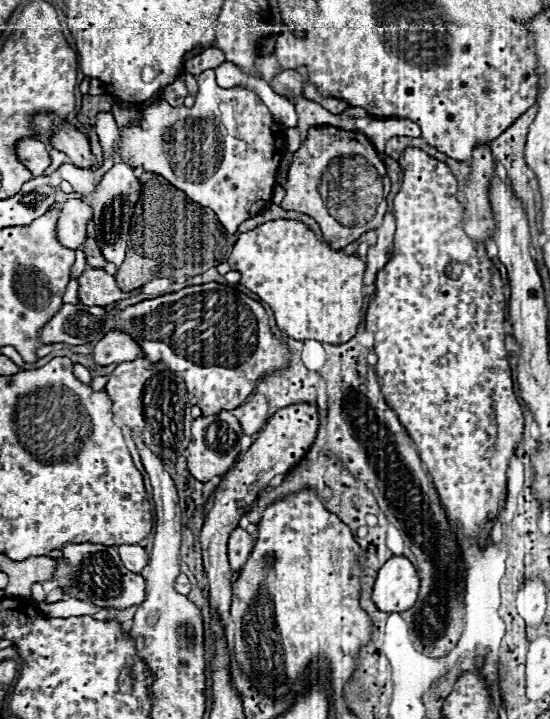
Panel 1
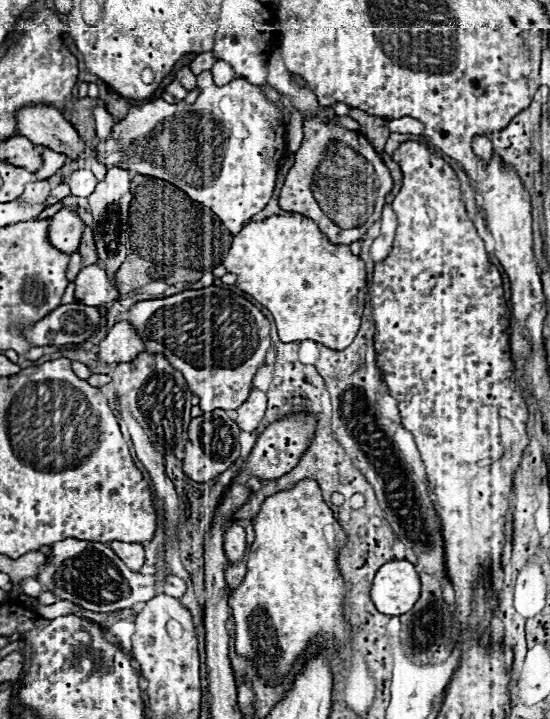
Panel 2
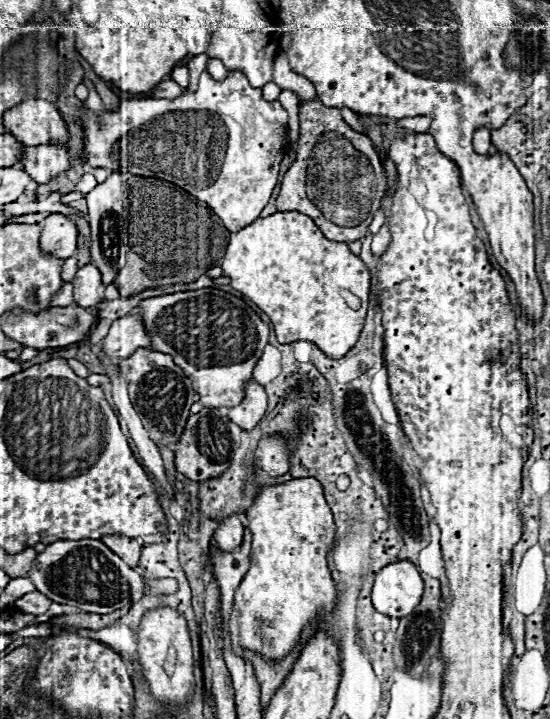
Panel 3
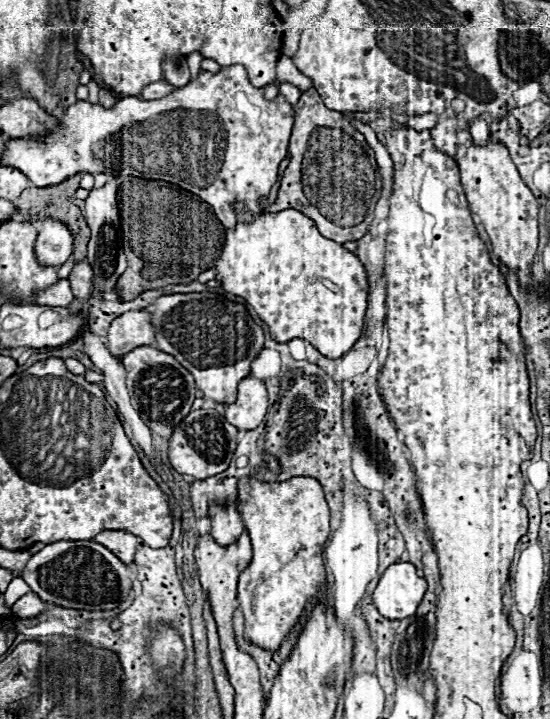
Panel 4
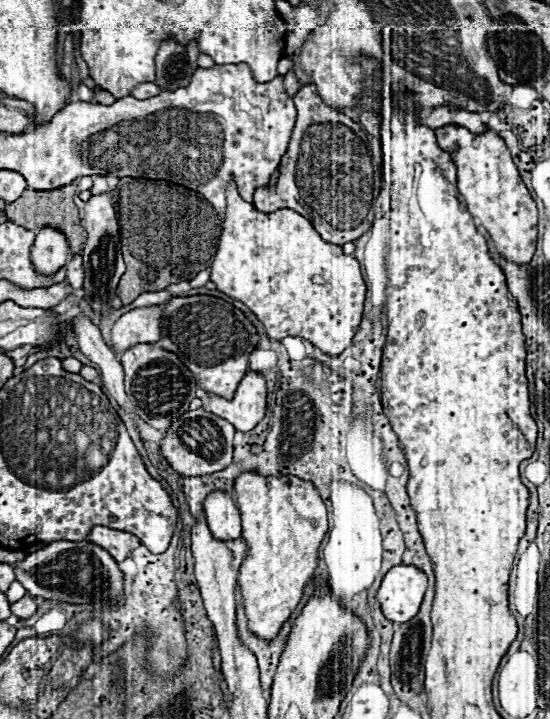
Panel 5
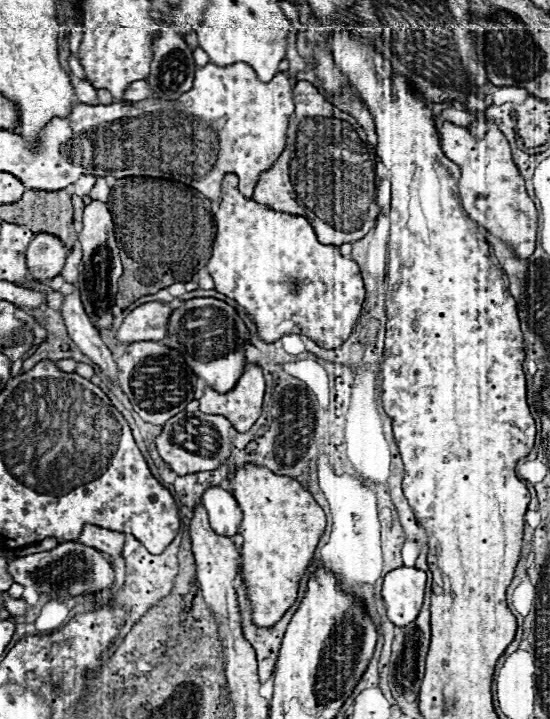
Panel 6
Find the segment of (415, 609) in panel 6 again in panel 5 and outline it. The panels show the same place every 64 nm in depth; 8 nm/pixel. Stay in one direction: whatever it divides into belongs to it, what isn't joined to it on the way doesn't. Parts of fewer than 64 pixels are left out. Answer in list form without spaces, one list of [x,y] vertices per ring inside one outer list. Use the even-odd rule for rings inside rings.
[[[416,566],[390,568],[376,594],[384,616],[396,624],[412,620],[420,610],[426,584],[426,574]]]

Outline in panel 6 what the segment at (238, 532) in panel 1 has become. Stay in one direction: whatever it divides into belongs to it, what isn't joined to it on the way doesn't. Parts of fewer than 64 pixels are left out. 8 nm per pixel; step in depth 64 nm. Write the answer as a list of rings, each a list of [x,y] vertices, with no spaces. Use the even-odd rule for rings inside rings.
[[[212,486],[202,494],[202,504],[208,510],[210,526],[220,536],[232,536],[238,532],[242,512],[234,496],[222,486]]]

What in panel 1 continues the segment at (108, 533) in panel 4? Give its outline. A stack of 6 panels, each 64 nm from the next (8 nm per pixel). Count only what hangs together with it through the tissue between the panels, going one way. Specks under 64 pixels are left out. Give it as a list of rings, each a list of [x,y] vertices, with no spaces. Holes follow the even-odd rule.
[[[118,544],[118,546],[114,546],[114,548],[118,550],[124,566],[126,566],[130,572],[136,572],[136,574],[142,572],[142,568],[144,568],[146,562],[148,562],[148,554],[146,554],[146,550],[144,550],[142,546],[138,546],[138,544]]]

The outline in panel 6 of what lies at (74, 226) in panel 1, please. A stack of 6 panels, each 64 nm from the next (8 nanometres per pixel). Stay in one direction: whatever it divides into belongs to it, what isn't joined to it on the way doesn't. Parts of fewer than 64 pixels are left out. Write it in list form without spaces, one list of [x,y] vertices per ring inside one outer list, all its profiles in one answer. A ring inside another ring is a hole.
[[[46,232],[36,234],[26,250],[28,272],[38,282],[58,276],[60,270],[64,268],[66,252],[68,250],[62,246],[62,242],[56,236]]]

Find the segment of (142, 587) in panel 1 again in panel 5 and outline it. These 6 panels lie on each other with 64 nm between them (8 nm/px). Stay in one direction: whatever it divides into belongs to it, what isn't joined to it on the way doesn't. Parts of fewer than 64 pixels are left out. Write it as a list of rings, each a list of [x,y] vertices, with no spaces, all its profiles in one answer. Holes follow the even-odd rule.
[[[50,542],[46,548],[32,552],[22,562],[14,564],[14,574],[30,594],[52,602],[86,604],[106,600],[110,604],[118,604],[122,598],[122,572],[116,560],[100,546],[88,542]]]

